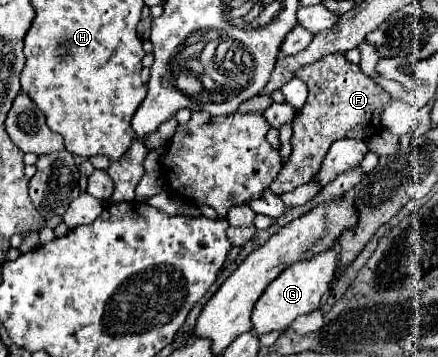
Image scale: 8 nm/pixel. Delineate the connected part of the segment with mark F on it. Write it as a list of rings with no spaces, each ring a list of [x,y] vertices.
[[[341,52],[307,64],[295,74],[295,78],[307,84],[309,96],[303,110],[293,118],[289,160],[269,186],[269,190],[277,196],[311,182],[317,174],[317,168],[321,168],[321,160],[325,160],[325,152],[335,140],[349,138],[351,134],[357,134],[359,140],[367,140],[381,132],[381,110],[391,98],[373,78],[363,74],[361,68],[351,64]]]

